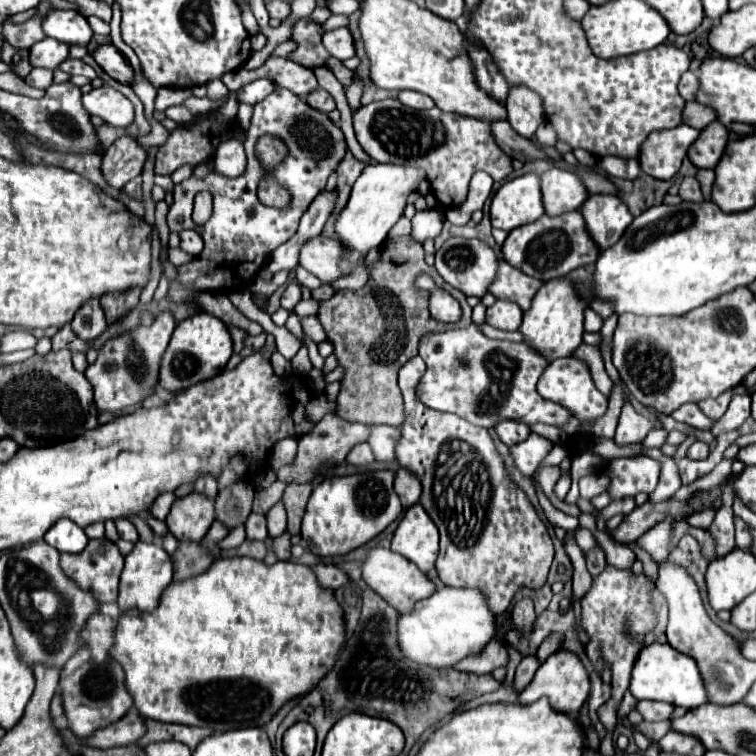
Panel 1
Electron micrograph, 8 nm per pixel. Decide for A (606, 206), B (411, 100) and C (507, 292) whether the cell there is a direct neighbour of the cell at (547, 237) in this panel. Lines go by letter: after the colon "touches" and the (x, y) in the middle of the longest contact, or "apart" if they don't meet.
A: touches (588, 230)
B: apart
C: touches (521, 271)

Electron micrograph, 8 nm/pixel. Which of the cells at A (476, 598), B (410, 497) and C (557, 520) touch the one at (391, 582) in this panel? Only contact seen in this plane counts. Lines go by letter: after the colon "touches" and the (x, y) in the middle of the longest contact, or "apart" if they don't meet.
A: touches (418, 601)
B: apart
C: apart

